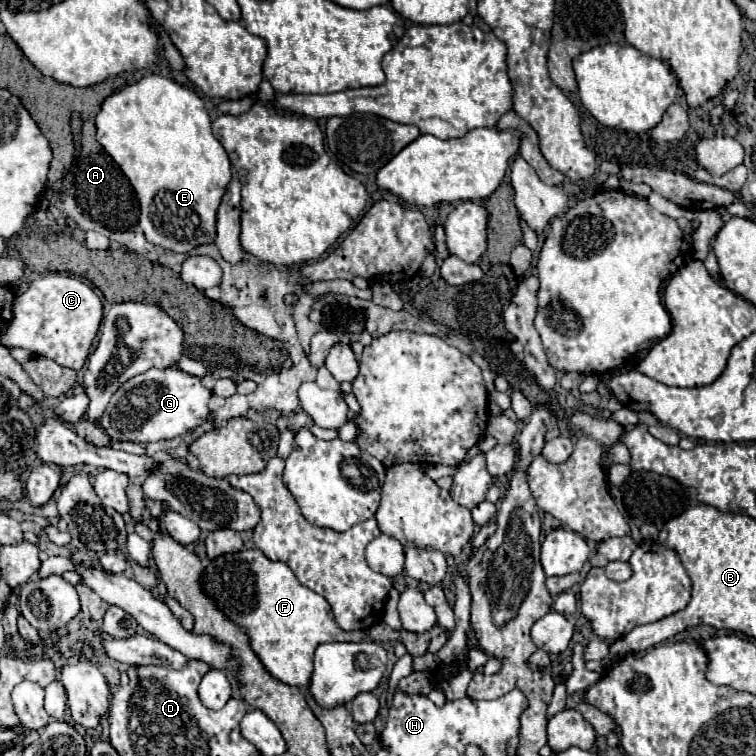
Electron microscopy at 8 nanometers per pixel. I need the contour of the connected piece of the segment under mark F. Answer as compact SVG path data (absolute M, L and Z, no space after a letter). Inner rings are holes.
M257 548L209 560L203 590L215 596L221 610L249 634L251 648L263 666L289 686L307 688L311 684L313 654L319 644L361 642L365 638L363 630L343 632L323 596L303 586L287 564L267 560Z

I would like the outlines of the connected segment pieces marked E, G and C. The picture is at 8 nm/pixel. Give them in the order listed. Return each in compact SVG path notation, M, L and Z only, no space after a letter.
M145 76L133 86L111 94L97 114L97 142L119 164L139 198L139 226L145 238L165 250L189 254L193 248L213 244L217 236L217 210L231 182L231 160L213 136L203 100L171 78Z
M151 368L131 380L127 380L111 398L99 424L113 442L137 442L149 444L157 440L169 440L185 434L191 428L201 426L209 418L207 402L211 398L197 376L185 374L177 368Z
M49 272L35 278L29 290L15 298L13 318L1 332L1 344L7 348L31 350L63 368L79 372L89 356L101 316L101 300L87 282L71 274Z

